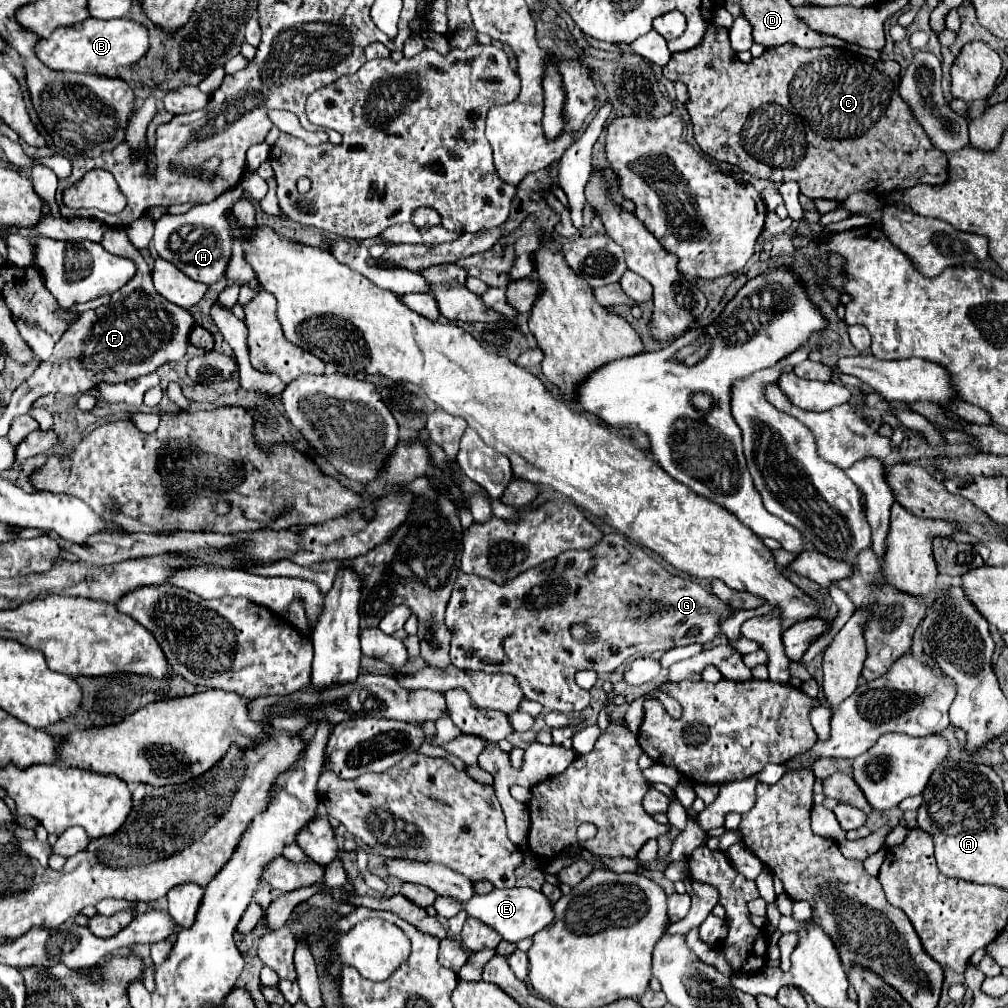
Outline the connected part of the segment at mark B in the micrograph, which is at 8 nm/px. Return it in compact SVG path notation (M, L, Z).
M94 17L74 23L70 27L56 29L48 39L40 39L36 45L38 59L56 71L76 71L92 75L112 75L118 67L132 65L146 55L150 41L144 25L124 17L114 21L98 21Z

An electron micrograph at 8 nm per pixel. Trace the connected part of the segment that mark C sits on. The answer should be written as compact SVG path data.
M712 21L710 29L706 31L706 37L702 37L702 41L694 49L688 49L684 53L674 53L672 59L668 61L668 65L664 65L662 73L664 73L666 79L682 81L688 87L688 101L684 103L684 107L686 107L690 119L692 119L692 125L694 125L694 139L702 147L704 153L708 153L716 161L732 163L732 165L740 167L742 171L746 171L754 177L760 177L760 179L768 179L768 181L774 181L774 183L796 181L800 185L800 193L810 197L810 199L834 199L834 201L842 203L848 195L852 195L856 191L868 191L870 193L870 191L882 189L882 195L886 195L886 191L908 189L908 187L918 185L918 183L942 185L948 177L946 155L940 149L934 149L932 141L926 137L924 129L918 125L918 119L914 117L914 113L908 109L908 105L904 103L904 99L898 93L900 69L894 61L884 61L884 59L876 61L876 59L864 57L860 53L852 53L848 49L838 49L838 47L802 49L802 47L796 47L792 43L784 43L780 47L766 49L760 57L752 59L750 63L742 63L736 57L736 53L730 49L728 31L724 27L718 27Z

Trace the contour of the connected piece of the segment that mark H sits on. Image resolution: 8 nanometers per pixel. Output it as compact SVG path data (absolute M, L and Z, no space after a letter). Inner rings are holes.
M238 183L234 189L228 189L212 203L194 205L188 213L182 215L162 215L156 221L156 231L152 245L158 251L158 255L172 265L176 265L184 275L188 275L194 281L212 285L218 279L222 279L226 263L232 255L232 239L230 239L230 225L224 219L224 215L232 209L232 205L242 197L244 189ZM210 233L210 235L204 235Z

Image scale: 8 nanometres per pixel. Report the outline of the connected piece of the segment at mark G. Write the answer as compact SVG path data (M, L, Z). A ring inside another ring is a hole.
M612 533L612 535L604 535L594 547L590 549L582 549L582 551L564 551L558 557L544 561L538 567L532 567L524 573L520 573L516 579L508 581L506 585L494 585L488 579L482 579L478 575L466 575L460 573L454 589L452 589L452 597L450 603L446 607L446 625L452 629L452 649L450 649L450 659L452 665L456 665L458 669L478 669L484 673L510 673L518 679L526 699L530 701L538 701L542 703L546 709L550 711L558 711L558 713L574 713L574 711L582 711L584 707L588 707L590 703L590 692L586 689L580 689L574 681L574 675L582 669L600 669L600 671L610 671L620 667L622 663L626 663L630 657L654 657L660 655L672 647L680 647L680 645L690 645L690 643L710 643L718 633L720 633L720 625L722 621L726 621L732 613L736 613L736 609L730 609L730 605L726 605L724 601L718 601L718 597L714 597L714 593L704 591L698 583L694 583L690 577L680 577L680 575L672 575L668 573L658 561L654 561L644 549L640 549L636 543L632 543L630 539L626 539L622 533ZM574 625L586 625L588 631L588 639L586 641L578 641L572 637L570 629Z

